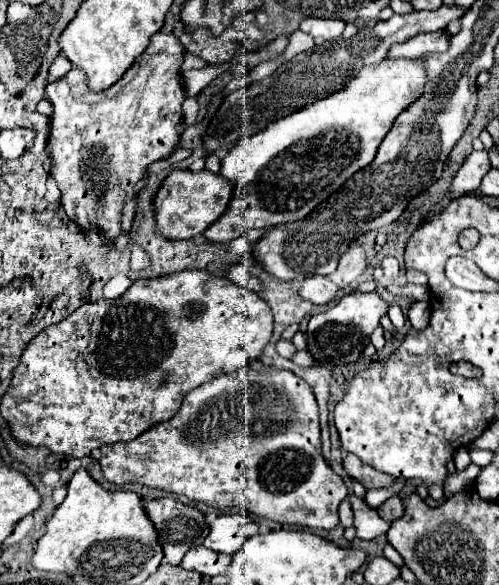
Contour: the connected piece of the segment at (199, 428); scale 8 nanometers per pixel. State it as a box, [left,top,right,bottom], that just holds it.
[101,366,347,530]

